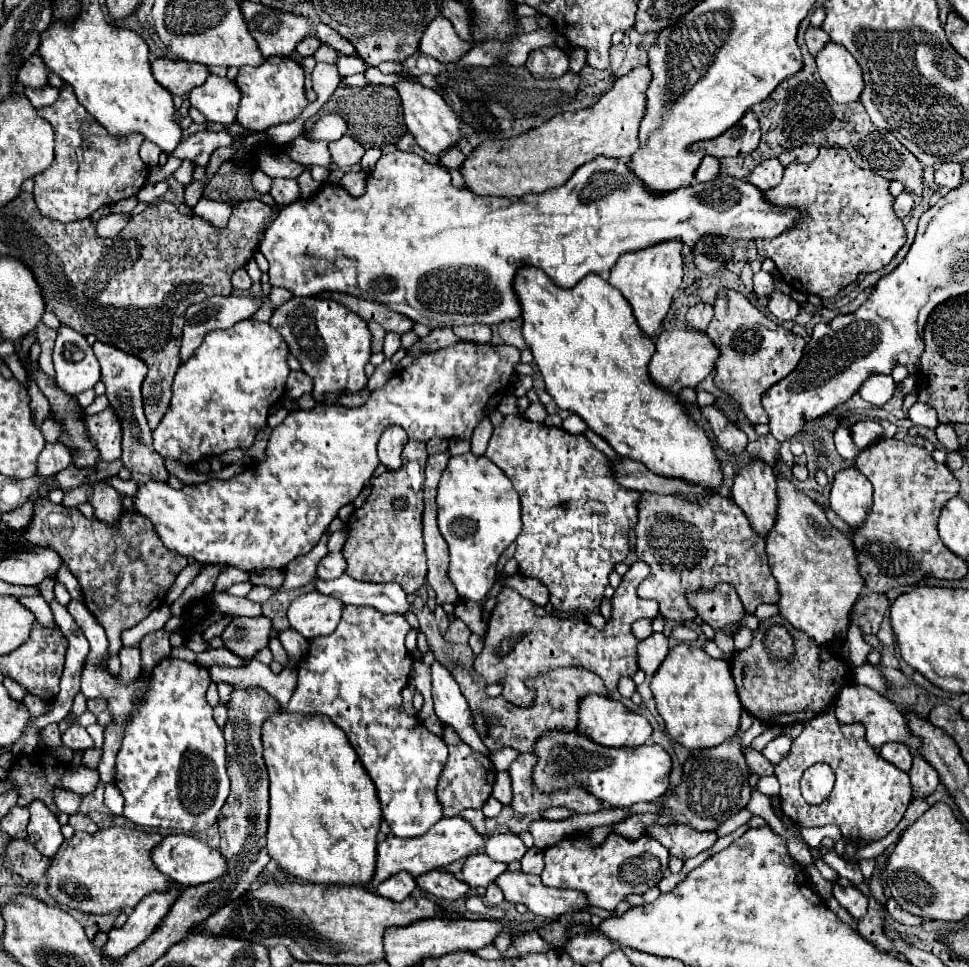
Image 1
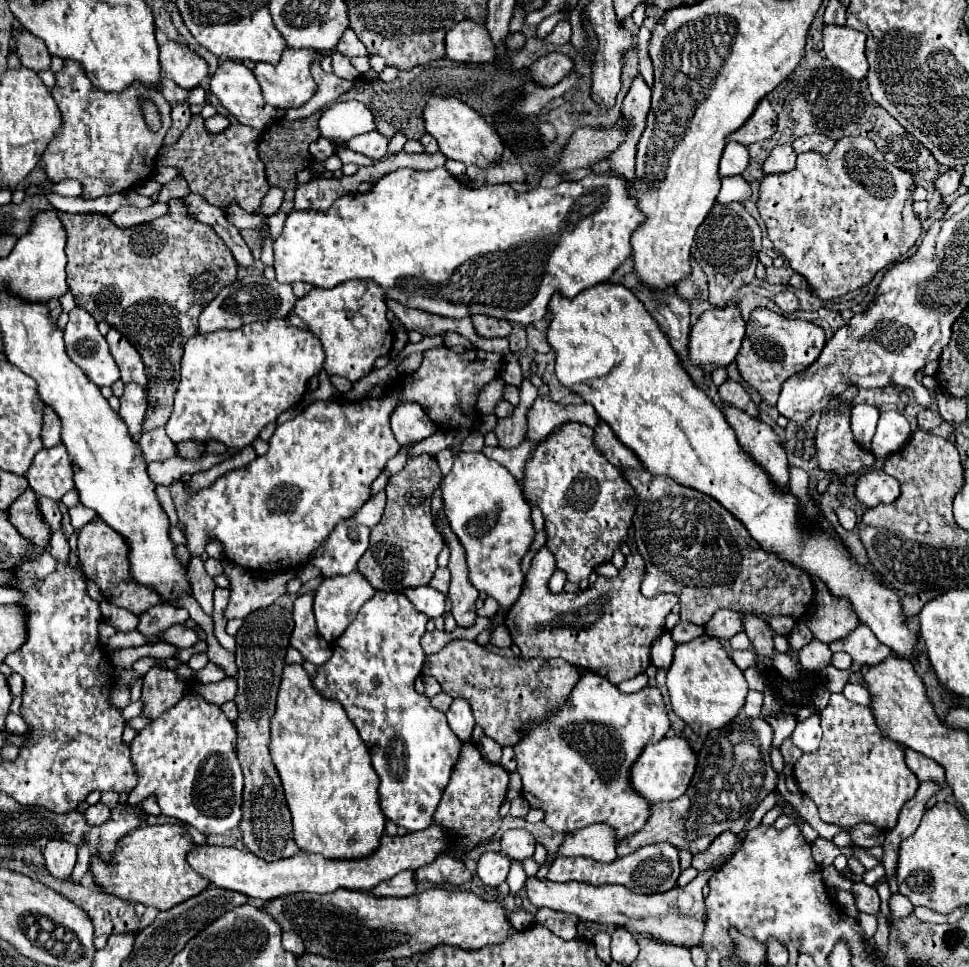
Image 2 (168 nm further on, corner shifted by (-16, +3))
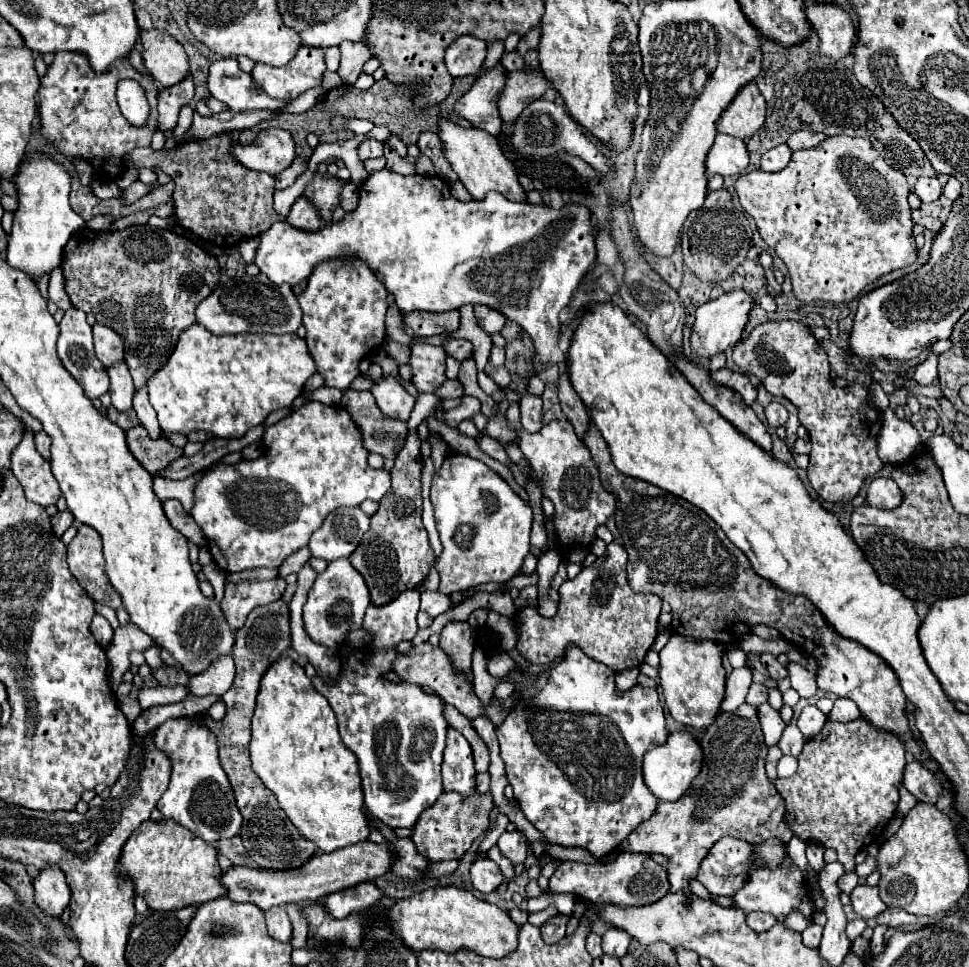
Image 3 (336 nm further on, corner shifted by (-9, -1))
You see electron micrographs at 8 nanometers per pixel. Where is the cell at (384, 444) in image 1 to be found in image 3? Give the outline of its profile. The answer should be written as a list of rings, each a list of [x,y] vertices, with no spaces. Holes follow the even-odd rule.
[[[383,376],[371,386],[371,394],[377,400],[377,406],[393,420],[407,420],[415,398],[403,388],[399,378],[395,376]]]

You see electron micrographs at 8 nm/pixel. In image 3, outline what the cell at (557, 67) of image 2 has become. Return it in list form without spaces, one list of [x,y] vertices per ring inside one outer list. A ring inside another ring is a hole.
[[[541,70],[507,74],[505,88],[497,100],[497,108],[499,108],[499,116],[501,116],[503,124],[513,122],[517,118],[517,114],[521,114],[521,110],[529,102],[541,98],[549,86],[551,84],[549,84],[549,80],[543,78]]]

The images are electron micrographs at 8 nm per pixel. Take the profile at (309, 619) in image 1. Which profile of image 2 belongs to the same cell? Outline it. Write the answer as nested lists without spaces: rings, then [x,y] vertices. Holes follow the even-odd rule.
[[[346,574],[340,578],[326,578],[322,580],[322,584],[318,586],[318,590],[314,592],[314,616],[316,616],[316,624],[318,624],[318,632],[326,642],[334,642],[346,628],[348,624],[356,618],[360,606],[372,598],[376,590],[370,586],[370,582],[358,574]]]

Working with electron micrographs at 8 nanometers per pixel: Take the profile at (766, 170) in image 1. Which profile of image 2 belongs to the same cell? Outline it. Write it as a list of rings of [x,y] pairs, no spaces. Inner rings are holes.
[[[790,144],[776,146],[762,164],[764,174],[786,174],[796,166],[796,154]]]

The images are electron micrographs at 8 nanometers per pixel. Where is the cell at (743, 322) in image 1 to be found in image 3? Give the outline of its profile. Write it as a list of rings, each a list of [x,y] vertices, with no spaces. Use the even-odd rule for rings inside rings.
[[[779,320],[759,324],[747,340],[741,340],[733,350],[733,362],[745,374],[755,374],[769,394],[783,396],[799,410],[799,422],[807,428],[811,440],[807,478],[813,490],[825,502],[849,502],[859,494],[859,488],[867,478],[873,478],[885,464],[877,454],[877,436],[881,430],[881,410],[871,404],[869,388],[855,382],[847,388],[837,388],[829,376],[829,360],[825,350],[817,344],[811,328],[797,320]]]

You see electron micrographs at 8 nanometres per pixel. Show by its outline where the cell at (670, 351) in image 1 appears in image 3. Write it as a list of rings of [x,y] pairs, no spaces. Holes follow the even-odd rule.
[[[735,288],[725,292],[723,296],[705,302],[703,306],[697,308],[695,312],[695,326],[693,326],[693,336],[691,336],[691,348],[697,358],[711,358],[719,352],[725,352],[729,346],[735,346],[741,340],[741,334],[749,322],[749,312],[753,308],[753,294],[747,292],[745,288]]]

